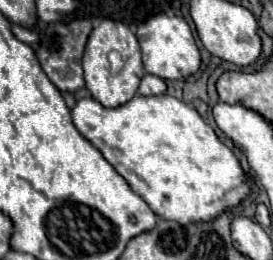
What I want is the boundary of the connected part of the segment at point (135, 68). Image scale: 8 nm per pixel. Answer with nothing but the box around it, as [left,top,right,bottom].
[82,19,146,107]

